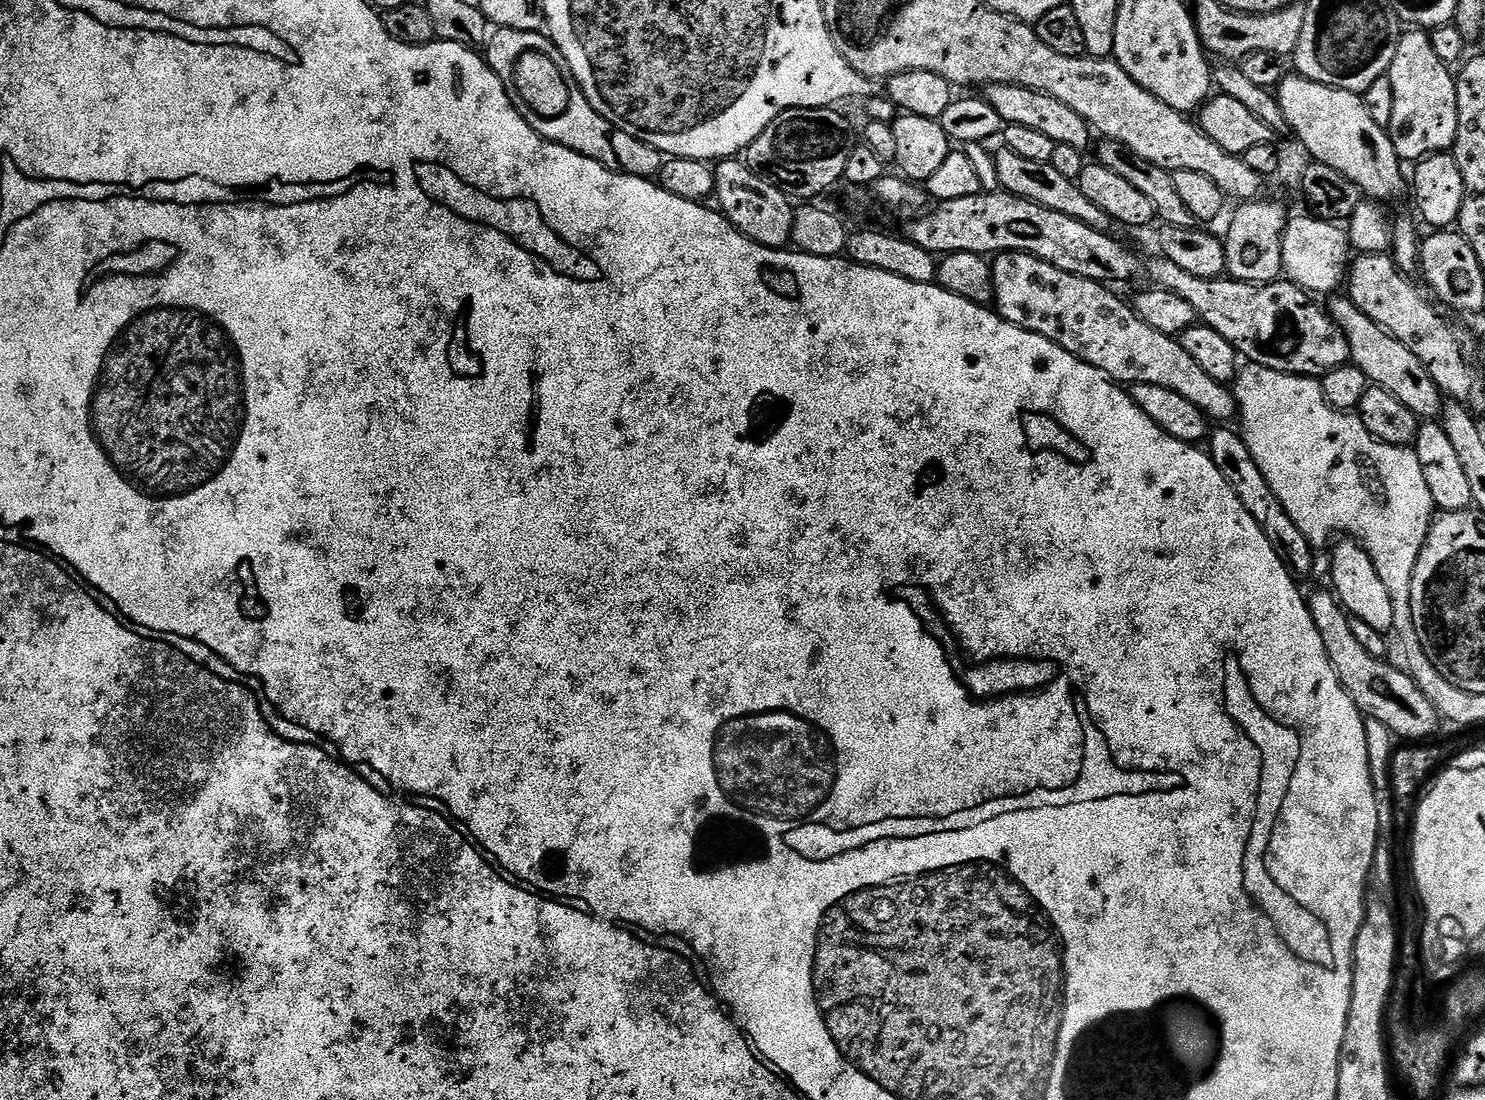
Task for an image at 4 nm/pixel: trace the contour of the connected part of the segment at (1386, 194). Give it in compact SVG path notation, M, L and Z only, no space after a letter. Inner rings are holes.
M1288 74L1278 86L1278 99L1291 131L1296 131L1315 163L1334 166L1338 174L1346 174L1367 199L1389 202L1406 196L1410 184L1406 172L1404 176L1400 169L1400 155L1394 150L1385 128L1370 118L1370 110L1366 110L1357 93L1331 88L1299 74Z

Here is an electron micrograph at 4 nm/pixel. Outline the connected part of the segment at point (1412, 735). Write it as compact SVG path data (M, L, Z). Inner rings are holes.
M1335 591L1316 592L1313 596L1307 597L1308 609L1314 618L1314 626L1318 626L1318 634L1322 634L1322 646L1326 646L1326 654L1330 658L1330 662L1334 666L1334 670L1338 674L1338 678L1342 682L1344 689L1350 694L1350 698L1357 706L1360 707L1361 713L1365 717L1382 722L1382 726L1386 726L1393 737L1403 739L1408 742L1424 742L1436 732L1436 727L1442 724L1442 717L1436 711L1430 699L1426 698L1412 676L1408 674L1403 667L1395 668L1392 664L1387 664L1387 659L1371 656L1364 649L1362 642L1358 642L1358 638L1354 638L1354 630L1350 630L1350 617L1344 610L1344 605L1340 603Z

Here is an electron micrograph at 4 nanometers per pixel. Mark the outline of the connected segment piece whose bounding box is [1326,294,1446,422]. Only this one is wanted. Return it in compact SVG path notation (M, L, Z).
M1336 294L1331 299L1333 300L1326 304L1326 311L1344 331L1346 342L1349 343L1351 363L1357 364L1362 374L1366 374L1369 385L1394 394L1398 402L1410 406L1410 410L1414 410L1414 414L1425 421L1435 421L1442 412L1446 397L1434 378L1430 378L1430 370L1426 370L1426 366L1422 366L1422 362L1418 362L1416 355L1407 346L1402 346L1398 338L1378 326L1378 322L1366 318L1366 314L1362 314L1362 310L1358 310L1358 306L1354 306L1347 295Z

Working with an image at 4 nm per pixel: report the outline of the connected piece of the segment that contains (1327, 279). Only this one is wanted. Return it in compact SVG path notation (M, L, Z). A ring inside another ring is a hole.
M1312 214L1291 217L1283 234L1283 266L1285 277L1310 294L1333 293L1347 279L1352 260L1352 247L1347 231L1337 223Z

